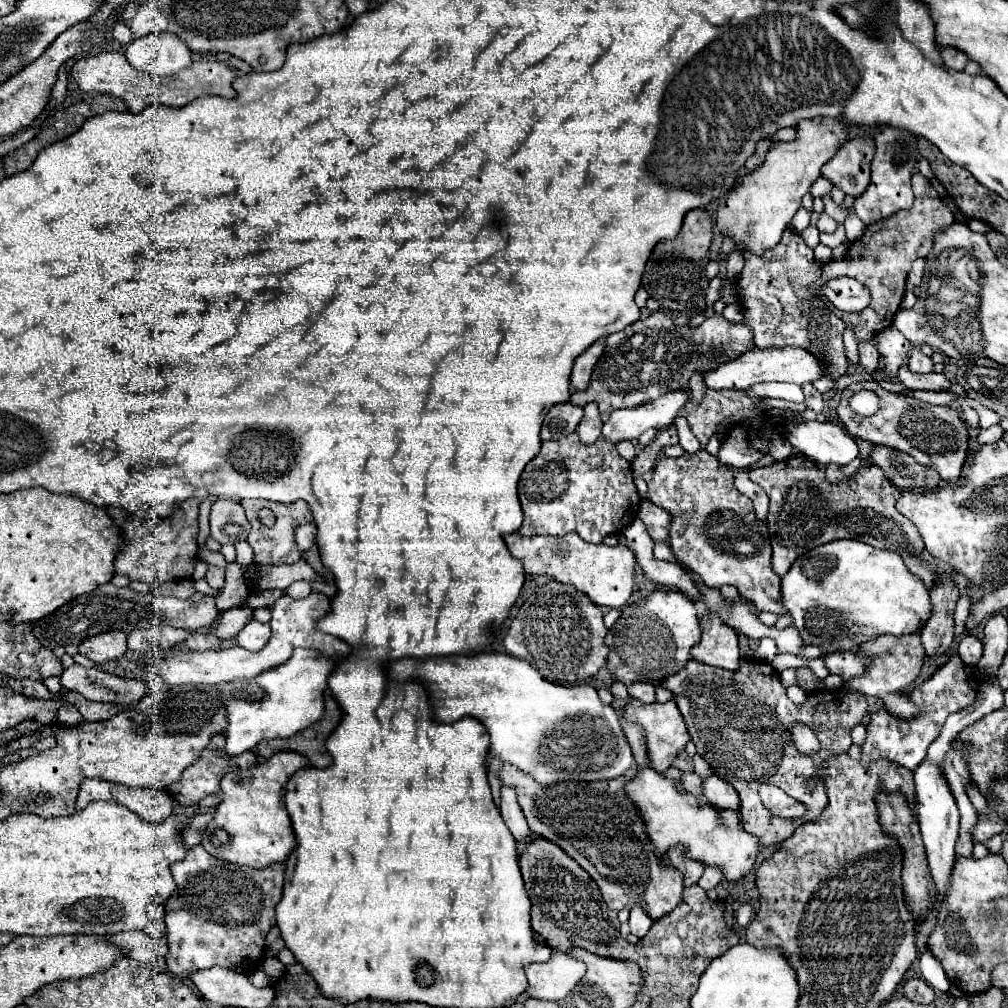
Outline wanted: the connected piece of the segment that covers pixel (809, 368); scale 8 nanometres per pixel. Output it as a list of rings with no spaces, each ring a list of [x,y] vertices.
[[[786,346],[786,348],[752,348],[746,354],[742,354],[740,358],[718,366],[718,370],[710,370],[704,376],[704,382],[708,388],[714,390],[724,390],[724,388],[738,388],[738,390],[748,390],[754,384],[760,382],[794,382],[794,384],[806,384],[806,382],[814,382],[818,378],[822,378],[826,374],[828,364],[824,364],[818,356],[814,356],[812,352],[804,350],[804,348],[796,348],[796,346]]]

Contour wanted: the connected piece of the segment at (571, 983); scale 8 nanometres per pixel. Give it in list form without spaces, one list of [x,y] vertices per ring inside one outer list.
[[[552,952],[548,962],[532,962],[524,966],[524,974],[528,978],[526,994],[538,1000],[562,1000],[576,986],[576,982],[584,976],[586,966],[566,956],[564,952]]]

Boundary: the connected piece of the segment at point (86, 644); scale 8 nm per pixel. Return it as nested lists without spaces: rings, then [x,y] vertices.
[[[102,632],[98,636],[92,636],[90,640],[84,640],[78,646],[80,654],[90,658],[96,664],[102,664],[106,660],[120,658],[126,652],[126,634],[124,632]]]

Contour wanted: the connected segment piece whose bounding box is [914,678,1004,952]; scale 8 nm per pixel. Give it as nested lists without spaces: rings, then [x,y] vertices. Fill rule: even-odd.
[[[992,678],[992,680],[982,682],[980,688],[978,688],[976,702],[970,708],[948,716],[940,736],[928,746],[928,754],[926,754],[924,762],[914,770],[914,782],[916,782],[916,794],[918,794],[918,822],[920,822],[920,832],[922,832],[922,840],[924,840],[924,846],[926,846],[926,854],[928,854],[932,880],[936,884],[936,894],[934,894],[934,900],[932,900],[932,908],[920,920],[920,924],[916,926],[916,934],[914,934],[914,940],[916,940],[916,946],[918,946],[920,952],[928,950],[926,940],[928,940],[930,932],[936,926],[936,916],[938,916],[938,910],[940,910],[940,906],[944,902],[944,896],[946,896],[946,892],[950,888],[952,870],[954,870],[954,862],[956,862],[954,844],[956,844],[956,838],[958,838],[960,814],[958,814],[958,806],[956,806],[956,800],[952,796],[952,790],[950,790],[950,786],[946,782],[946,776],[942,774],[942,760],[946,758],[946,752],[950,750],[950,744],[952,744],[952,740],[956,738],[956,734],[960,730],[964,730],[966,726],[974,724],[982,716],[986,716],[986,714],[990,714],[990,712],[994,712],[994,710],[998,710],[1002,706],[1004,706],[1004,692],[998,686],[998,680]]]

